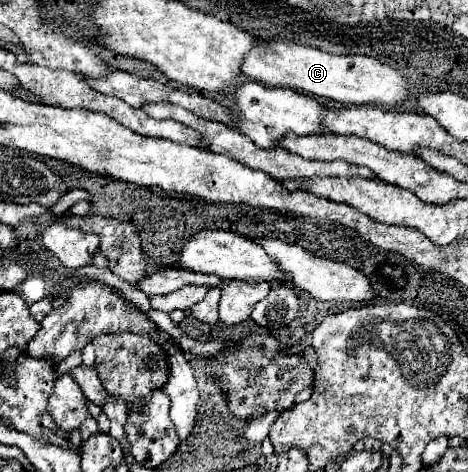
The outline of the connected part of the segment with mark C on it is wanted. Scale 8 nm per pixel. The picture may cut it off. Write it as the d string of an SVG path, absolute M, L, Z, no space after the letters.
M267 43L267 47L253 47L245 57L243 73L269 87L291 87L299 93L327 97L343 105L377 105L391 109L413 99L409 81L379 59L365 55L331 55L297 43Z

